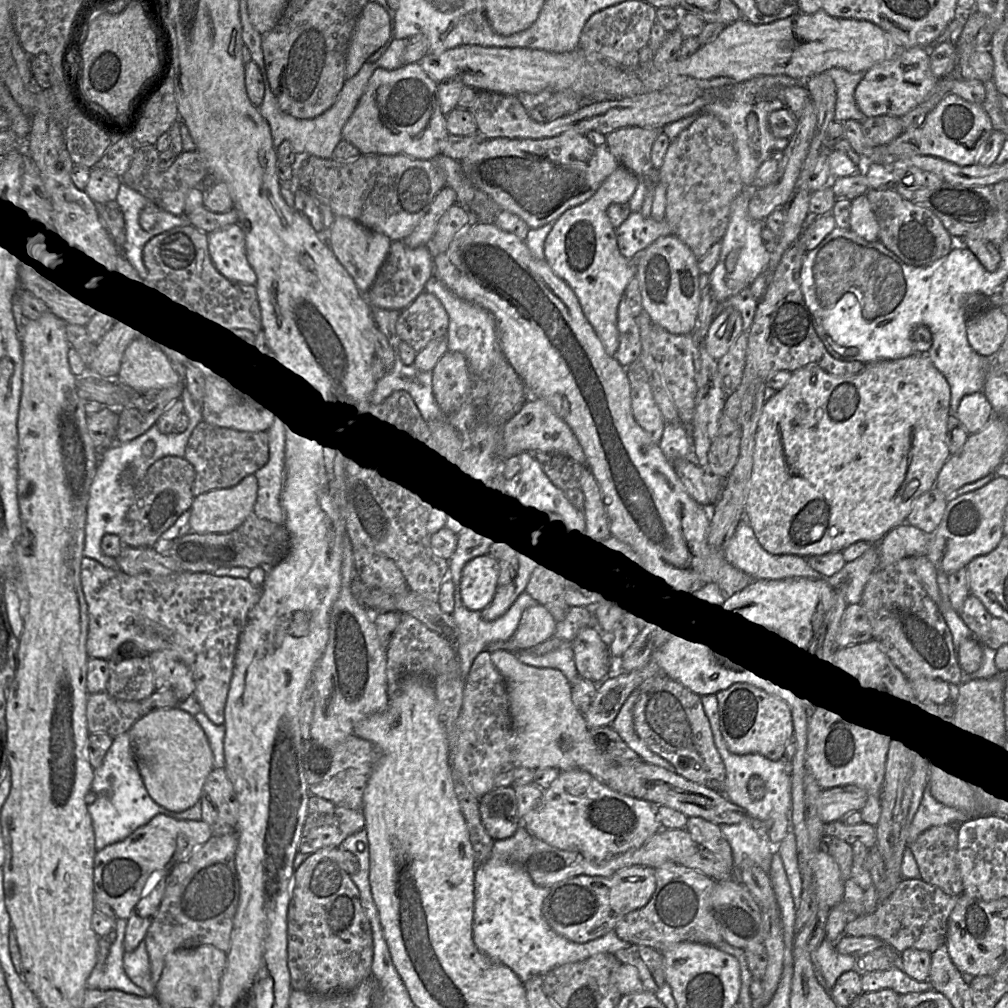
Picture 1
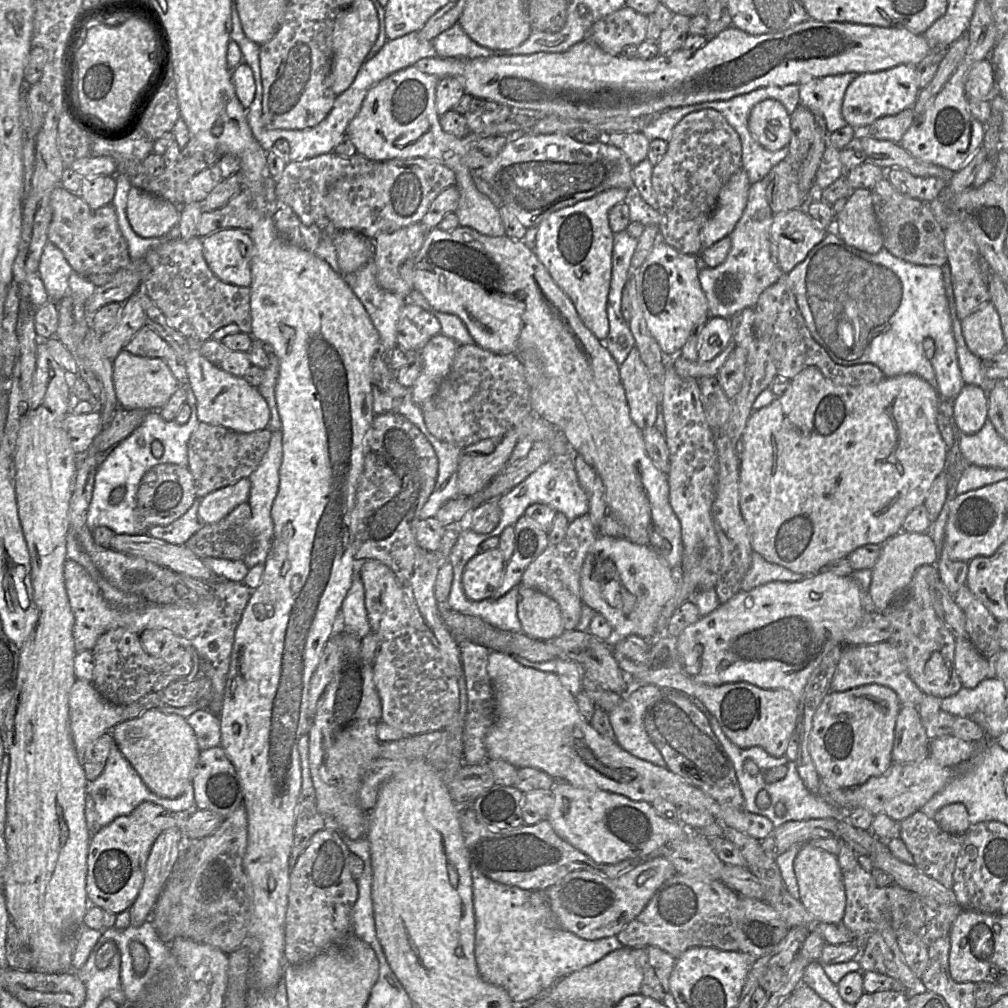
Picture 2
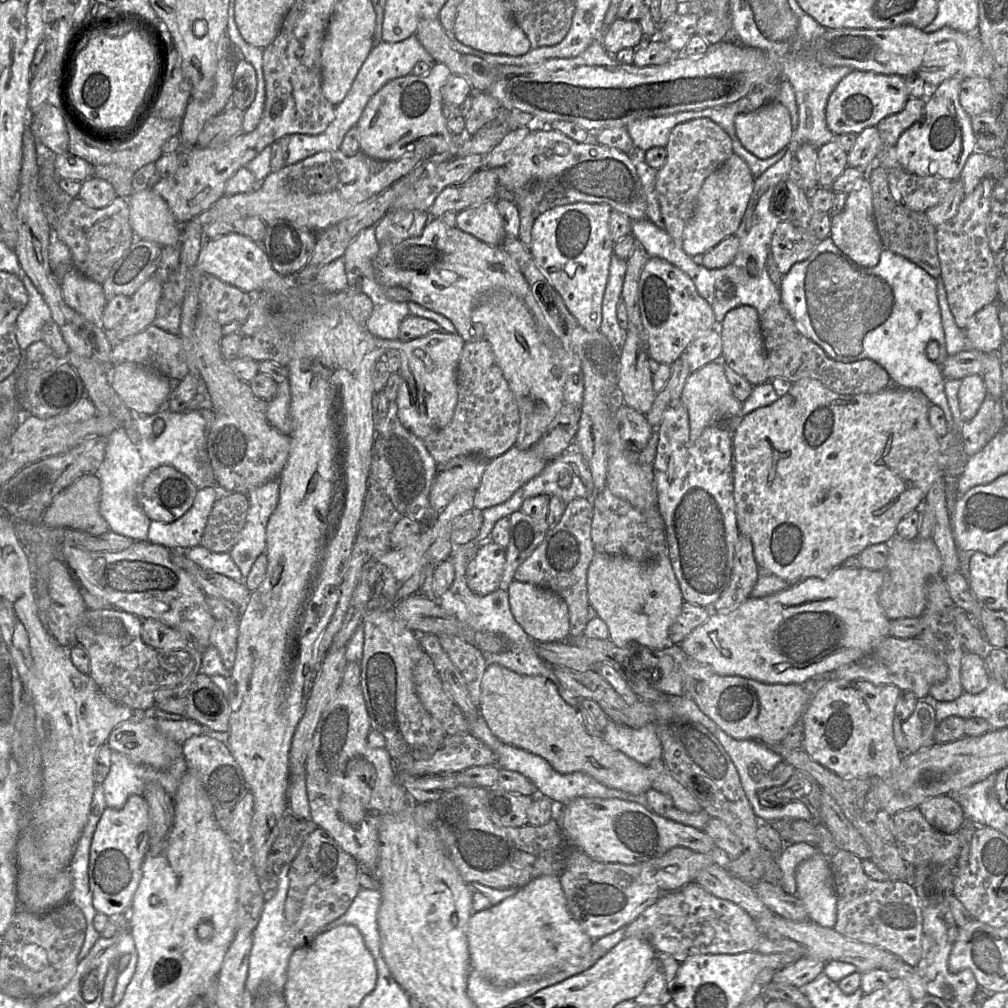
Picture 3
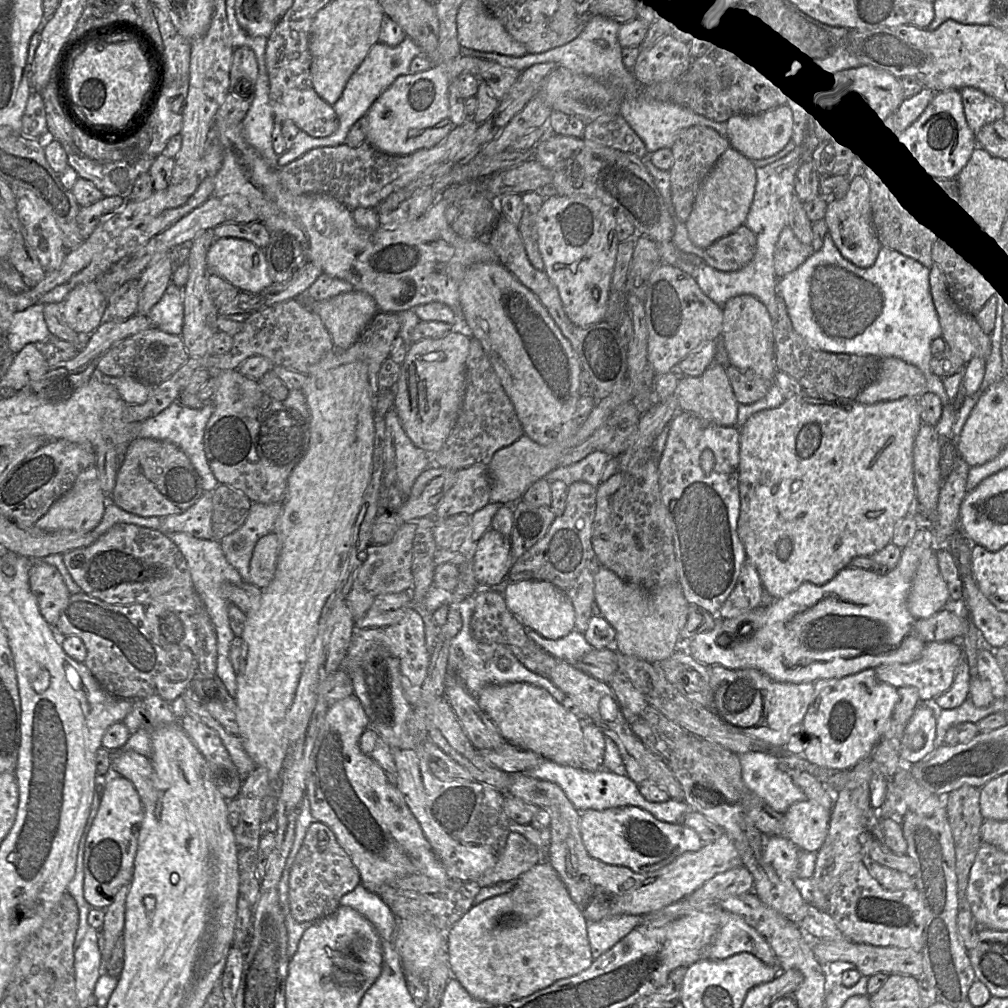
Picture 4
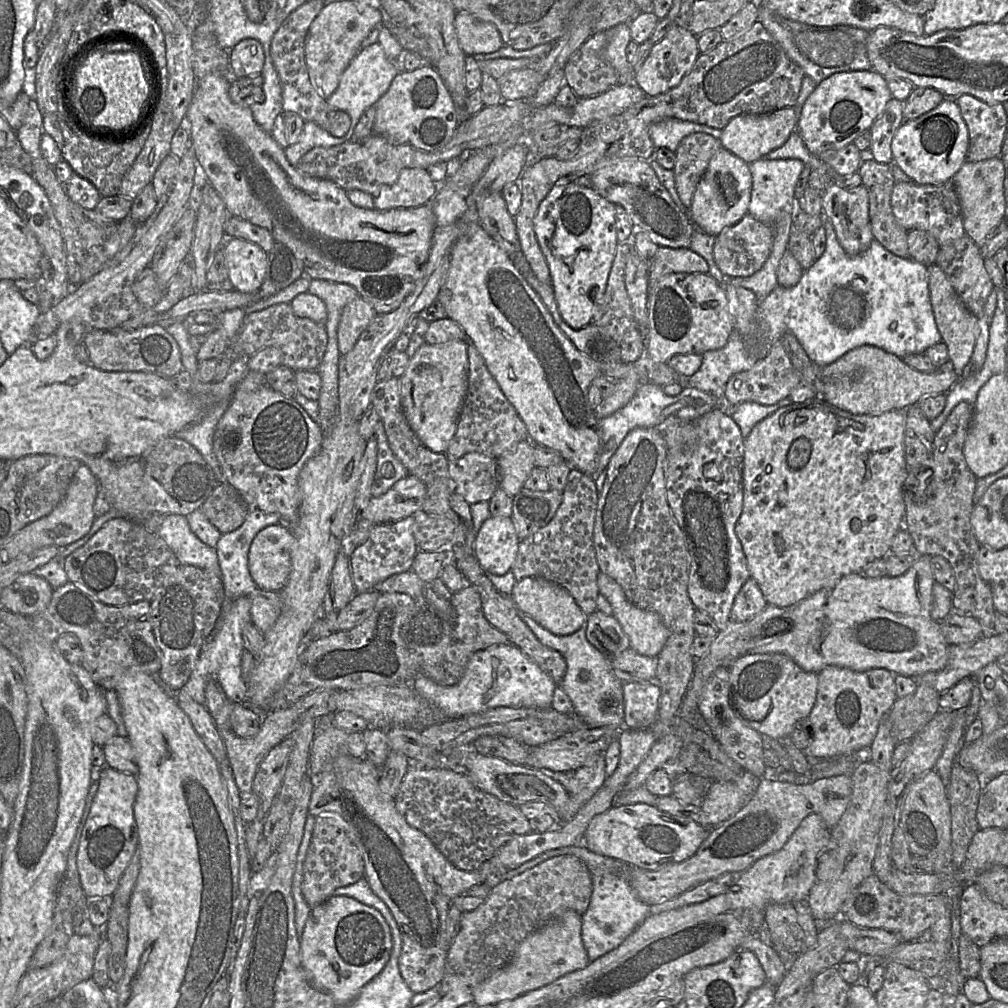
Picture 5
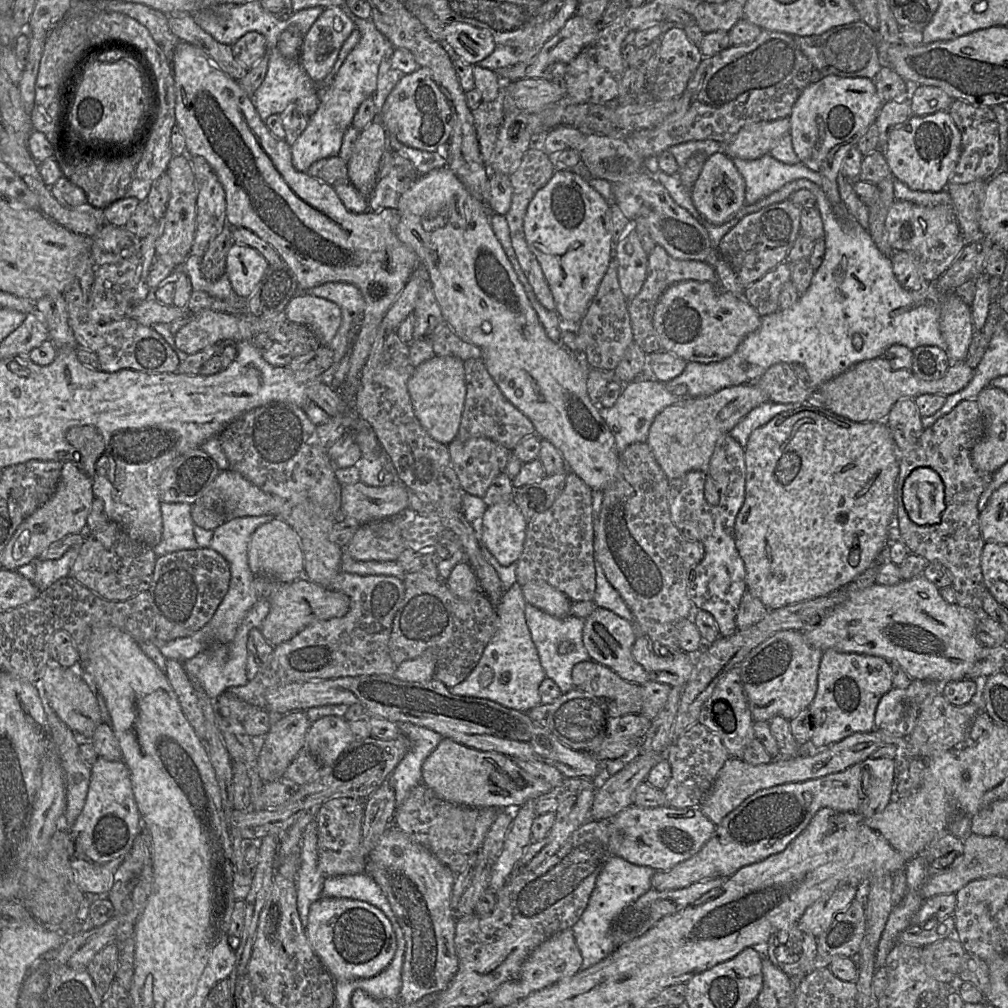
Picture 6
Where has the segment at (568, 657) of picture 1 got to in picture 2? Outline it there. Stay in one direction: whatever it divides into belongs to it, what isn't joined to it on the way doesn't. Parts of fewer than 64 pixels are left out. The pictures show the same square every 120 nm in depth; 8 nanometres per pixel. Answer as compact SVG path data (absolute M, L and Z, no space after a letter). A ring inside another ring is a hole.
M520 656L514 657L523 666L556 674L561 683L575 697L582 690L582 679L584 675L581 665L576 661L556 657L550 661L532 662Z

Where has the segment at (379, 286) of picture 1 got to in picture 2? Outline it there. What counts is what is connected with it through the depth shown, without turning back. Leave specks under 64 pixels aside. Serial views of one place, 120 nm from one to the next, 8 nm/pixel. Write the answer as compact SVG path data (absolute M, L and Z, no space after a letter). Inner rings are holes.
M415 223L373 239L376 280L382 289L404 299L410 295L413 288L401 277L400 268L419 252L428 231L422 223Z

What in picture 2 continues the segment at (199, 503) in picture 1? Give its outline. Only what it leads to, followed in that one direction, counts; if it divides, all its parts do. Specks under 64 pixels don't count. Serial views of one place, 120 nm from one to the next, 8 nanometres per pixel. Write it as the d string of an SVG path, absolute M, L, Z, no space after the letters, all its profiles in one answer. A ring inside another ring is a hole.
M244 478L235 484L220 488L200 498L198 516L202 523L216 523L239 504L247 502L250 486L249 478Z

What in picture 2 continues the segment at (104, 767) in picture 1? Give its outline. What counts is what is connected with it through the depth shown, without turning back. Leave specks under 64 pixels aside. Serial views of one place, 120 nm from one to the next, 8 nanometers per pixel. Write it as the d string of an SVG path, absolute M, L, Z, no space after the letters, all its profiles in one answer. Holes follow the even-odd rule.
M115 744L110 749L104 771L97 779L88 784L87 793L94 801L96 827L99 828L110 824L117 817L130 814L143 802L154 803L174 813L190 812L196 808L192 784L188 785L185 792L177 798L169 799L157 796L143 783L139 774Z

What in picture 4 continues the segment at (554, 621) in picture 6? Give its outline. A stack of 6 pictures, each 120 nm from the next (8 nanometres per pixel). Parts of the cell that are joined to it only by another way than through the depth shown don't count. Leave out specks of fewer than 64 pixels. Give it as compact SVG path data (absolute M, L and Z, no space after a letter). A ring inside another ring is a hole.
M527 628L526 633L545 652L573 666L593 649L586 641L584 634L575 630L558 639L547 639L531 628Z

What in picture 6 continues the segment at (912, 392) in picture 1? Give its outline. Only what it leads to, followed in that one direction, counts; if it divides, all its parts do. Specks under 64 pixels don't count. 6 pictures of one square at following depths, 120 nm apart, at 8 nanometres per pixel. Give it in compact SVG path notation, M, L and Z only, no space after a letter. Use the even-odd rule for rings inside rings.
M803 402L796 409L776 415L749 437L744 450L746 479L745 500L735 521L735 543L745 564L747 590L759 598L768 610L826 596L846 586L872 564L887 559L889 526L896 515L896 482L899 475L900 454L892 433L884 421L858 423L824 408Z

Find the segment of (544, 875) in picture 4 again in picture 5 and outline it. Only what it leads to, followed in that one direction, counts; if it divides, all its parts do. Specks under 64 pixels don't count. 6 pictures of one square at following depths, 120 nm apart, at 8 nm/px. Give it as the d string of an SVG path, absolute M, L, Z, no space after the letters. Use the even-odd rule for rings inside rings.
M568 910L530 933L519 945L513 960L473 989L476 1007L513 1000L529 991L546 986L589 963L581 937L582 916Z

